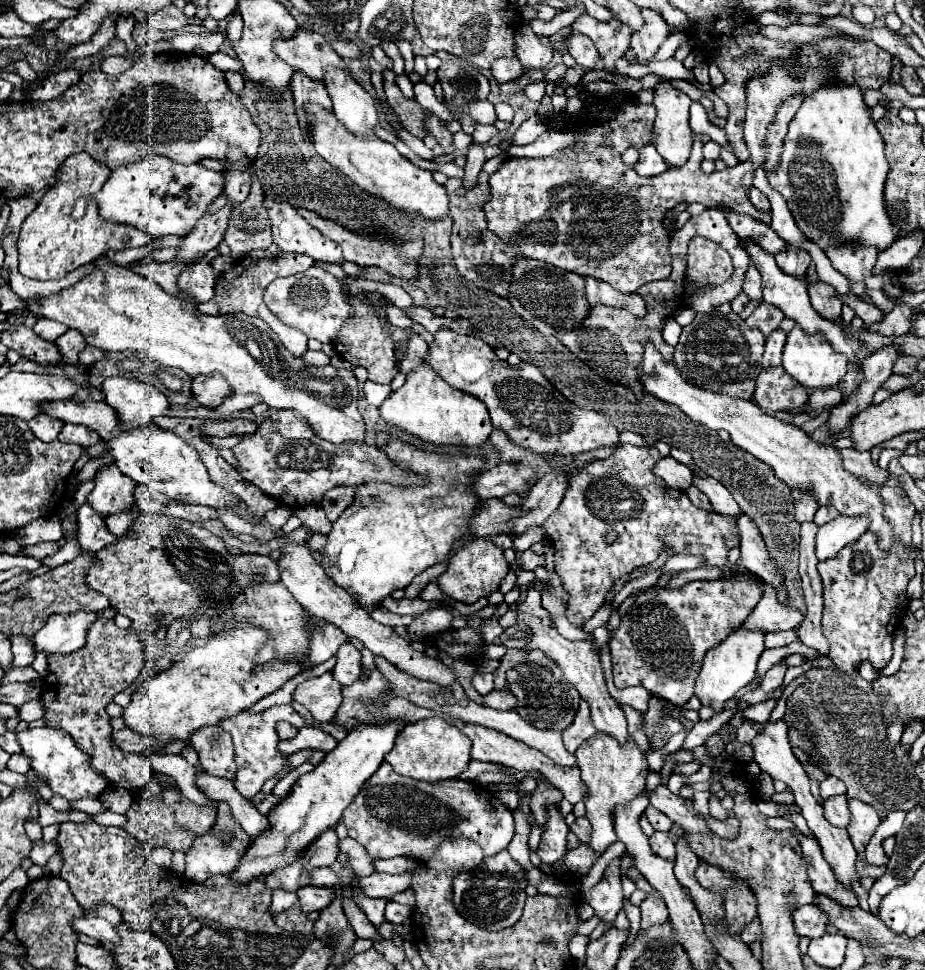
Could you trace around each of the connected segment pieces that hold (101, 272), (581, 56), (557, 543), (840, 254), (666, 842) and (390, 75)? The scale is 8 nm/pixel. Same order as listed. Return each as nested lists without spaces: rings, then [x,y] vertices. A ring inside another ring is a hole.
[[[99,260],[99,268],[93,270],[87,278],[83,278],[73,288],[67,288],[63,292],[57,292],[47,298],[39,298],[29,306],[31,312],[37,316],[53,318],[57,322],[63,322],[69,328],[79,328],[91,346],[103,348],[107,352],[145,352],[149,358],[157,360],[163,368],[179,368],[191,378],[199,374],[213,374],[219,372],[231,386],[231,394],[223,400],[223,404],[217,408],[217,414],[221,418],[227,418],[231,412],[247,410],[255,406],[257,402],[265,402],[271,408],[277,410],[295,410],[299,412],[309,426],[315,430],[317,436],[323,440],[329,440],[333,444],[343,442],[365,442],[365,422],[361,414],[357,412],[357,380],[351,370],[337,370],[333,366],[313,368],[303,364],[301,358],[291,356],[281,340],[271,332],[271,328],[259,320],[259,318],[237,318],[237,316],[223,316],[223,318],[211,318],[201,316],[195,306],[169,296],[163,288],[159,288],[153,280],[115,264]]]
[[[575,32],[575,36],[571,36],[571,40],[567,40],[567,46],[569,46],[569,54],[577,60],[577,64],[587,70],[593,70],[597,66],[597,62],[601,60],[593,40],[583,34]]]
[[[621,444],[609,458],[593,460],[575,472],[573,470],[563,472],[567,478],[565,496],[557,506],[557,510],[543,522],[543,530],[547,540],[553,544],[555,572],[561,578],[563,588],[569,596],[565,602],[567,608],[565,616],[578,628],[586,622],[584,619],[590,619],[601,608],[613,582],[619,576],[631,572],[631,568],[637,568],[637,564],[653,562],[661,552],[667,552],[669,556],[675,554],[701,556],[703,566],[725,568],[729,564],[727,560],[729,550],[739,546],[739,532],[735,532],[735,518],[697,508],[691,504],[691,500],[683,490],[669,488],[663,478],[651,472],[651,466],[655,466],[659,458],[661,454],[653,444],[649,444],[647,448]],[[607,530],[617,532],[613,544],[607,542]]]
[[[831,248],[827,252],[835,270],[853,282],[865,282],[875,268],[875,248]]]
[[[655,832],[649,838],[649,844],[651,844],[651,850],[655,856],[675,862],[675,844],[673,844],[669,832]]]
[[[383,70],[383,88],[385,88],[385,96],[391,108],[395,108],[395,112],[399,114],[399,120],[403,120],[403,126],[417,138],[425,138],[427,130],[423,128],[423,120],[425,120],[425,110],[415,102],[409,100],[401,94],[397,82],[395,82],[395,72],[391,70]]]

